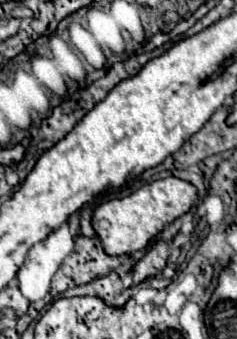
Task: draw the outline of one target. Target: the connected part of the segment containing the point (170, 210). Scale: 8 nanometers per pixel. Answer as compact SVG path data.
M166 177L158 179L154 183L148 183L134 191L128 197L112 199L108 203L102 203L94 211L92 225L104 243L104 251L108 255L124 255L132 251L142 251L150 245L150 241L164 231L166 225L170 225L180 215L188 213L198 197L198 191L192 183L182 181L178 177Z

